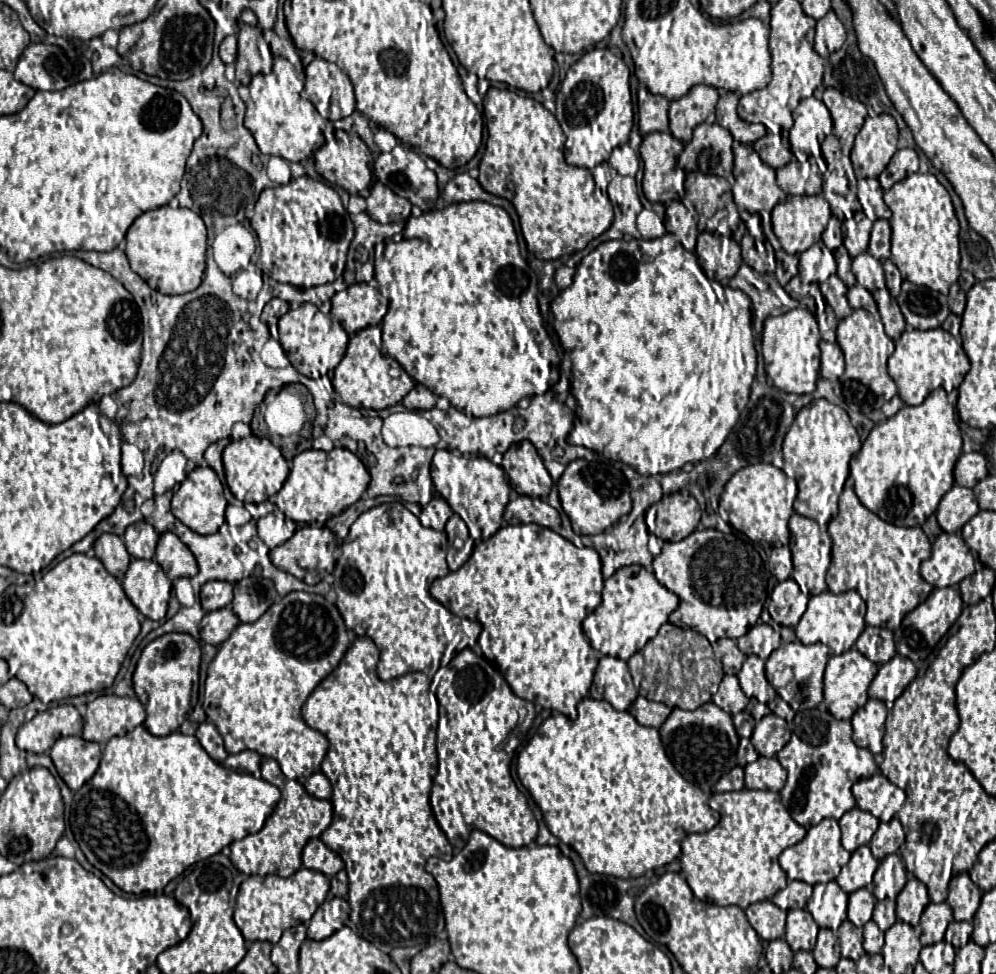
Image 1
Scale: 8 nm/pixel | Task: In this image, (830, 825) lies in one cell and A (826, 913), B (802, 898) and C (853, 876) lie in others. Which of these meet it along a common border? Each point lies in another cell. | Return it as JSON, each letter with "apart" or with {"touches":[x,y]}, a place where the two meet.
{"A":{"touches":[824,883]},"B":{"touches":[800,880]},"C":{"touches":[843,866]}}

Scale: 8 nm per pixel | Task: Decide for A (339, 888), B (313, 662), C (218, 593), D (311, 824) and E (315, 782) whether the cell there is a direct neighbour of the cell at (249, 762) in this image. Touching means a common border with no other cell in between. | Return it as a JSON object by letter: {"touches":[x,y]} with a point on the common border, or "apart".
{"A":"apart","B":{"touches":[247,749]},"C":"apart","D":{"touches":[260,767]},"E":"apart"}

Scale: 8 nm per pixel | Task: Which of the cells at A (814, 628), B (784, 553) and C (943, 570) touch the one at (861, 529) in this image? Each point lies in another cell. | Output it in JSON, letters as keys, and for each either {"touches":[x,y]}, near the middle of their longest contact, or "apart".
{"A":{"touches":[858,594]},"B":"apart","C":{"touches":[920,567]}}

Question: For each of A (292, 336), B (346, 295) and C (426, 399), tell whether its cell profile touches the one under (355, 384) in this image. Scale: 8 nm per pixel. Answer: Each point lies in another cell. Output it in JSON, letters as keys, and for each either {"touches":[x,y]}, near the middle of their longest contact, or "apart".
{"A":{"touches":[344,353]},"B":{"touches":[364,327]},"C":{"touches":[407,392]}}

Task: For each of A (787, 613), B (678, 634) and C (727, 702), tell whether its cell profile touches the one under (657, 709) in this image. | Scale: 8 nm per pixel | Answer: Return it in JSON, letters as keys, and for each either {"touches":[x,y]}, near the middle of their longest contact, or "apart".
{"A":"apart","B":{"touches":[655,701]},"C":"apart"}

